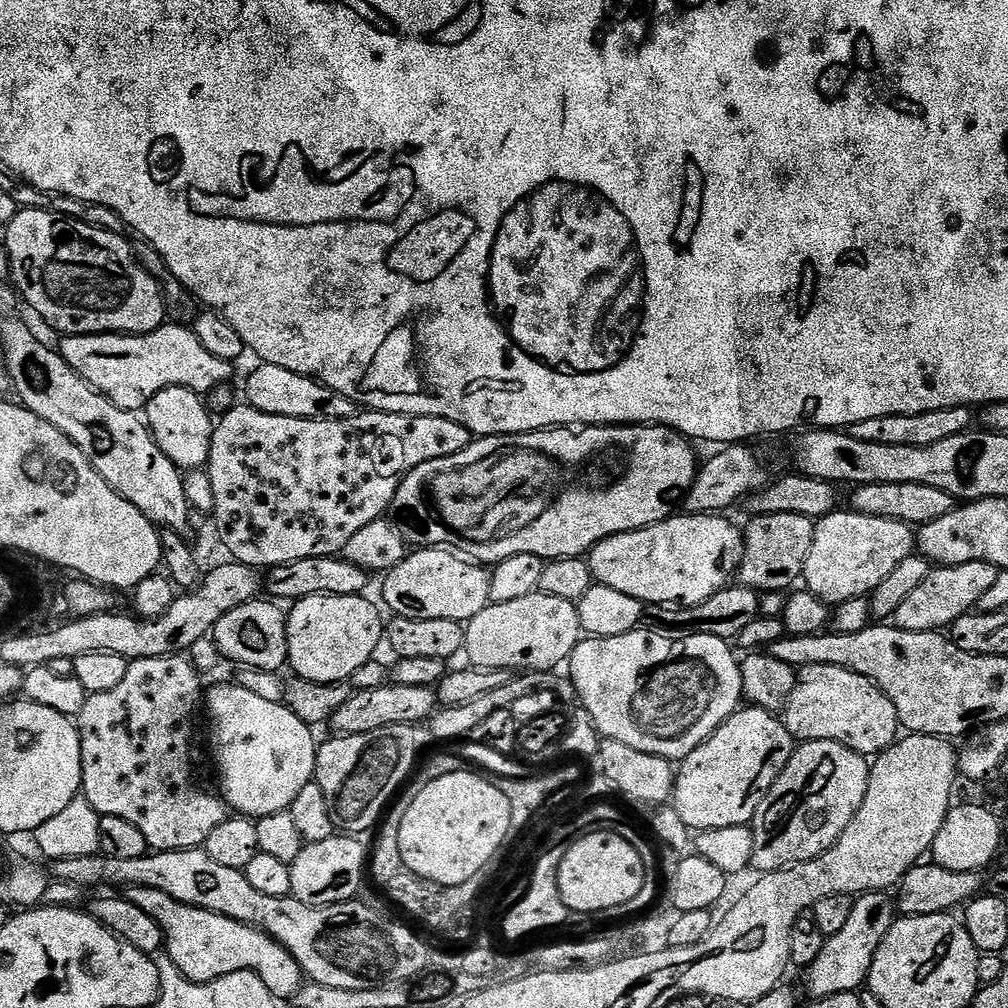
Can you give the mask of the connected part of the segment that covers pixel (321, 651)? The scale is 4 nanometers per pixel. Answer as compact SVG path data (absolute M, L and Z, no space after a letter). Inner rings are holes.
M363 595L359 596L311 596L310 598L302 598L295 601L287 609L286 619L288 622L288 662L287 667L293 668L295 675L301 680L309 680L310 682L318 682L319 684L342 684L351 681L354 670L358 670L358 666L366 666L368 660L373 659L377 655L376 647L382 644L386 636L386 620L380 617L380 612L371 604L370 601L364 600Z

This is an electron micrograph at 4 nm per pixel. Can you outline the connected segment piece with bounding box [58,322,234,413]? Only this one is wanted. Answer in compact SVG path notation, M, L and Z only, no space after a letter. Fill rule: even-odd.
M165 322L158 330L141 336L103 332L100 336L64 336L61 341L58 351L62 359L91 388L108 397L110 402L114 402L114 406L127 412L139 413L147 409L150 398L167 388L188 388L201 394L212 392L219 384L224 384L231 378L234 368L233 361L214 358L214 354L206 351L202 342L198 342L198 338L192 333L191 327L175 322Z

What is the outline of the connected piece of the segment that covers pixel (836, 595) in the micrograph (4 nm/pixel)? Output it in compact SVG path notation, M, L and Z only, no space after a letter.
M837 510L815 521L814 538L810 542L810 554L806 554L806 566L802 584L823 604L835 606L859 596L867 597L902 562L913 555L914 532L901 520L874 518L851 510Z

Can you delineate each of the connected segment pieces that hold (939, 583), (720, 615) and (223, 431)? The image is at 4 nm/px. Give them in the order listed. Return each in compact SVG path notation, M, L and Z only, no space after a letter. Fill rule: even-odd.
M966 562L951 566L936 566L929 571L922 586L917 586L898 606L894 617L895 627L911 632L940 632L947 629L955 620L969 615L979 605L982 594L994 586L1001 569L986 562Z
M729 586L723 588L714 598L706 598L706 602L695 604L689 608L683 606L665 606L650 604L644 609L643 627L654 634L662 634L666 638L681 640L694 634L710 634L714 638L735 641L760 616L760 597L753 588Z
M241 406L232 408L224 417L215 421L210 442L210 454L206 465L206 474L210 478L210 486L214 486L214 510L211 515L216 519L216 532L224 543L233 561L248 564L252 568L271 570L298 562L302 558L318 558L319 556L339 557L343 553L346 542L362 530L362 526L370 526L370 522L381 519L391 509L392 499L400 485L400 479L410 470L422 466L422 462L430 462L434 458L446 458L450 454L458 454L466 450L474 437L466 430L466 426L458 426L458 422L450 422L450 418L434 418L433 416L407 416L393 412L357 411L355 416L345 420L299 420L274 414L262 414L262 410Z

